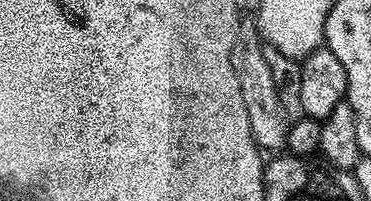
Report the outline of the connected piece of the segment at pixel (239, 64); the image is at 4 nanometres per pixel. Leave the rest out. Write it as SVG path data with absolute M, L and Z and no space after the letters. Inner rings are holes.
M241 20L236 31L236 42L232 48L232 66L238 79L238 87L242 91L242 103L246 103L246 115L250 119L250 127L252 128L252 134L254 135L256 144L264 151L268 151L268 149L280 151L283 150L288 143L290 116L288 117L289 110L286 108L284 102L280 100L280 96L276 91L274 75L270 75L270 67L264 58L264 50L265 46L262 44L262 38L257 30L255 20Z

